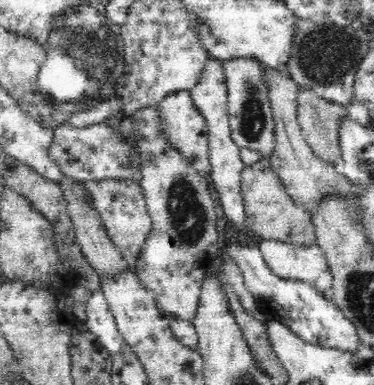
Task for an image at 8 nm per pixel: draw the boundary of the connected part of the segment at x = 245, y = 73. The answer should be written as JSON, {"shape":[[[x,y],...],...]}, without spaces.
{"shape":[[[234,58],[223,62],[228,88],[228,112],[232,140],[241,149],[255,150],[270,159],[275,148],[275,122],[267,90],[266,67],[255,58]]]}

